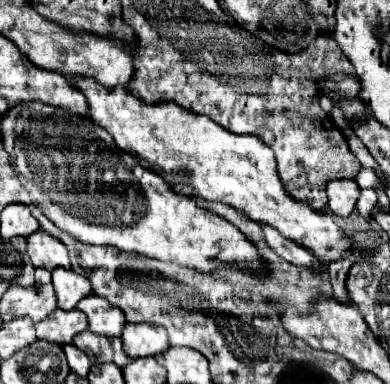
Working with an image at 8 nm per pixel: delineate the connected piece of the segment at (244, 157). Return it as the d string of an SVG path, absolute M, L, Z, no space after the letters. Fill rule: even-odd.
M68 76L80 92L84 92L84 98L88 100L88 114L90 120L104 128L116 142L116 146L122 152L128 152L134 156L144 168L160 174L176 192L182 192L186 196L202 196L206 200L218 200L224 204L232 204L234 208L242 210L250 220L274 226L278 232L282 232L286 238L294 240L296 244L312 250L320 260L332 262L346 258L350 254L352 244L342 238L338 232L336 222L332 216L316 212L308 208L302 202L296 202L292 196L286 194L282 188L282 182L276 174L276 158L274 152L252 134L232 134L224 128L220 128L216 122L212 122L208 116L200 116L188 108L180 108L172 102L160 102L160 104L148 104L140 98L128 96L124 88L104 88L102 84L96 84L96 80L84 80L84 76Z

